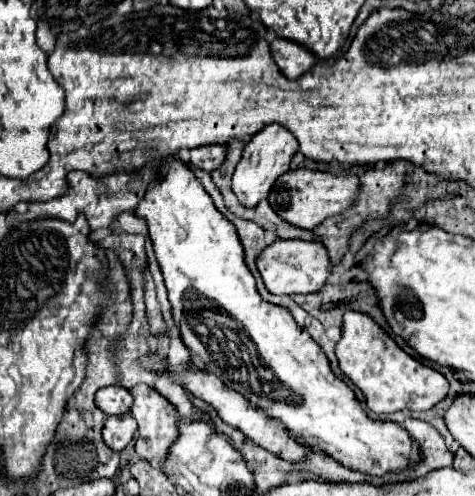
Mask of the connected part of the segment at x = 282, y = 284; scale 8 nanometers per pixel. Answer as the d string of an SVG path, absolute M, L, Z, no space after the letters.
M276 240L274 244L266 246L262 254L256 258L258 272L264 280L264 286L270 294L312 294L318 292L330 274L330 262L326 248L320 242L306 242L306 240Z

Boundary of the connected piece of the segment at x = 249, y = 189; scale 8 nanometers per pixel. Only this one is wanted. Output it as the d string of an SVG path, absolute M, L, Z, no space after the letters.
M268 124L258 134L246 142L240 162L236 164L234 176L232 176L232 192L244 206L256 206L260 200L268 198L272 184L278 176L286 174L290 170L290 162L294 154L298 152L298 140L282 126Z

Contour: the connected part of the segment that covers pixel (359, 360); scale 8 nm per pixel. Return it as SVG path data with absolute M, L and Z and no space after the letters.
M348 310L342 338L336 344L340 370L364 392L366 404L376 414L398 410L430 410L448 394L448 380L434 368L408 356L368 314Z

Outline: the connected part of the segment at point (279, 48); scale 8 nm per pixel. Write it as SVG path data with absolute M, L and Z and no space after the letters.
M274 38L270 42L270 50L276 66L290 80L306 74L316 62L314 54L310 54L304 46L298 46L296 42L286 42L284 38Z

